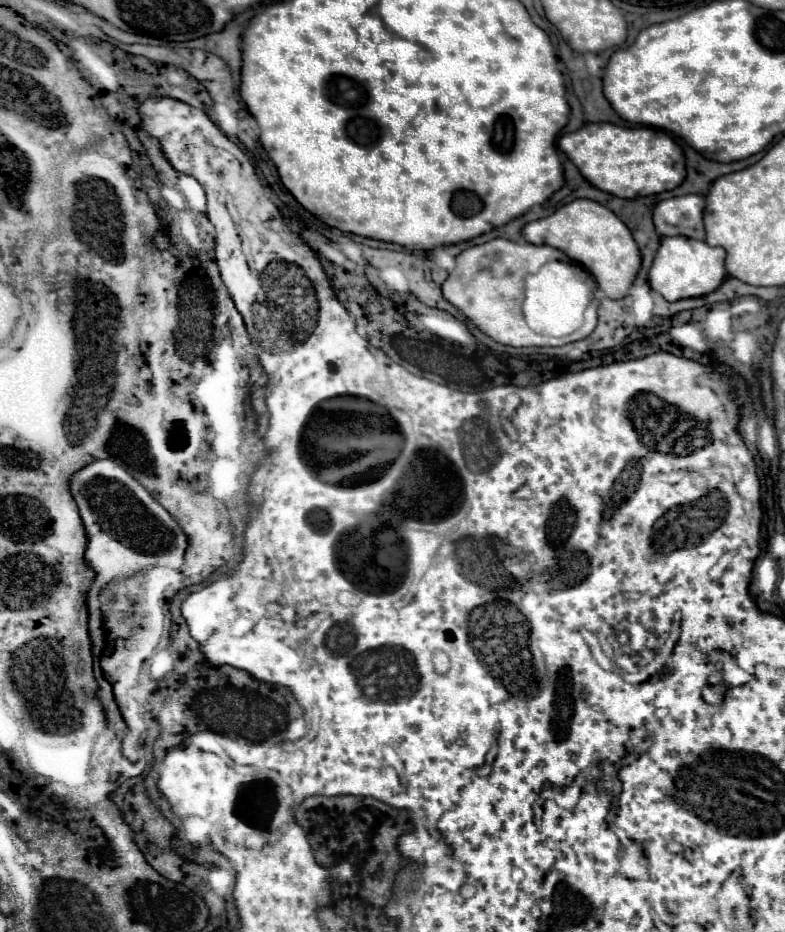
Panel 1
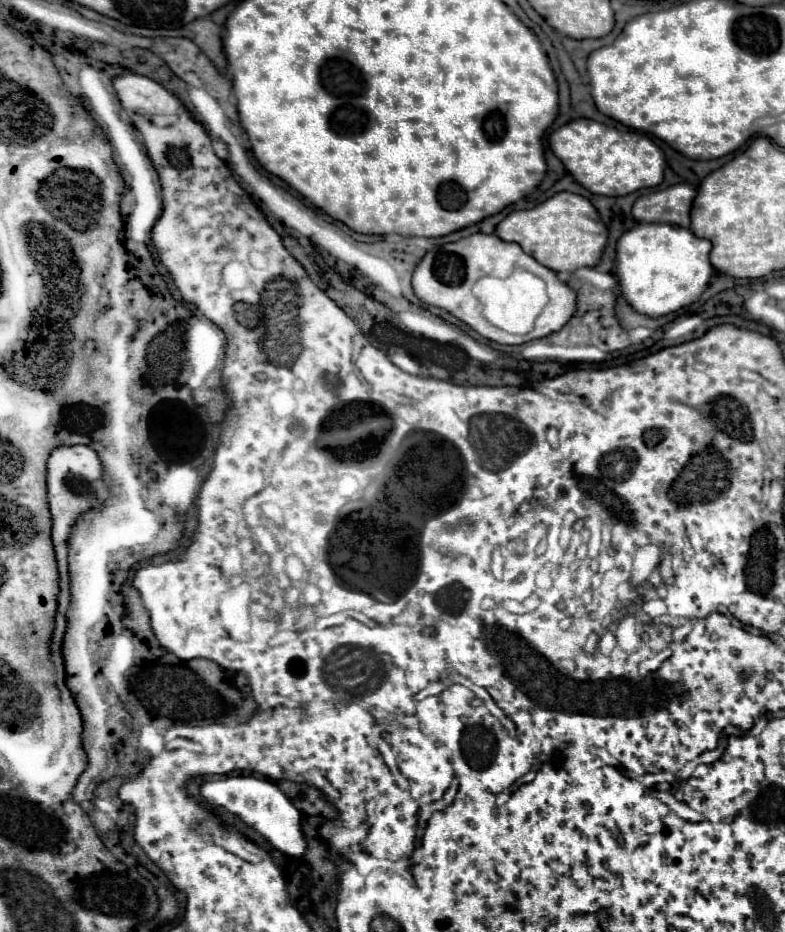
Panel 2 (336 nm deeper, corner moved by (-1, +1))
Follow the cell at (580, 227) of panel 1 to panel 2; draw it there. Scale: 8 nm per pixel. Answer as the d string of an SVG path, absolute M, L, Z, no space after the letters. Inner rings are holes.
M559 192L531 210L515 210L495 228L505 242L519 244L539 264L555 272L573 272L577 268L595 266L607 244L607 228L593 204L573 192Z

